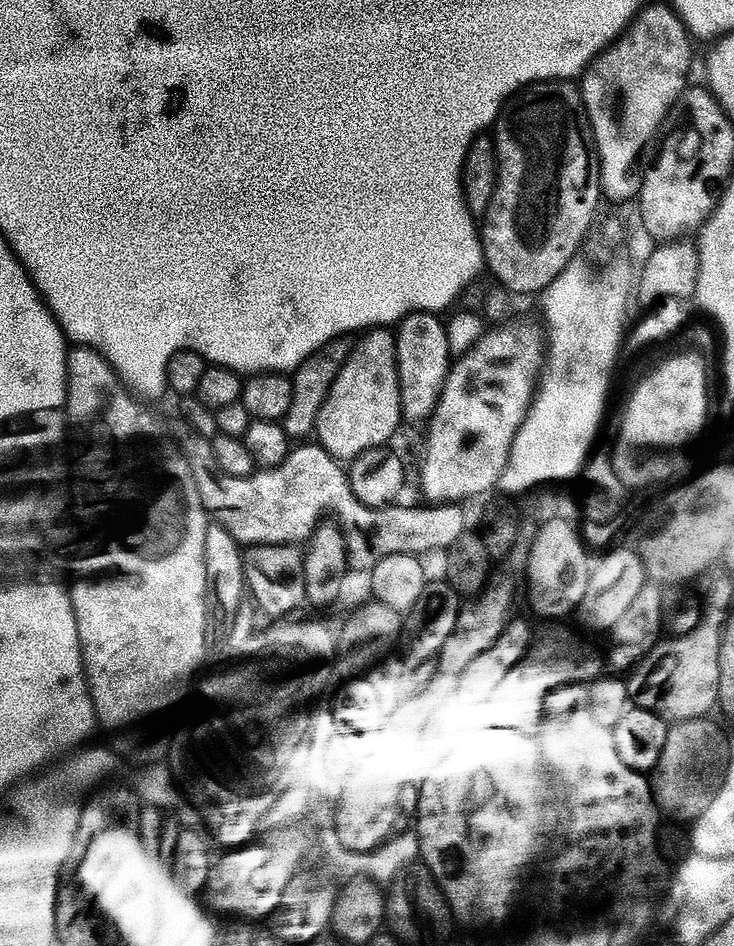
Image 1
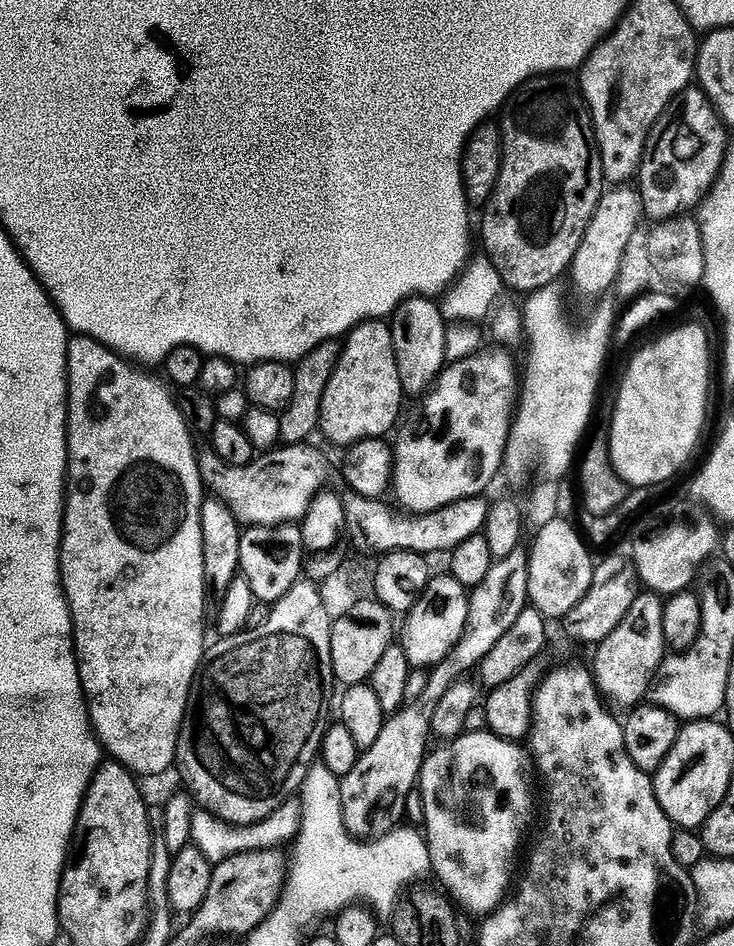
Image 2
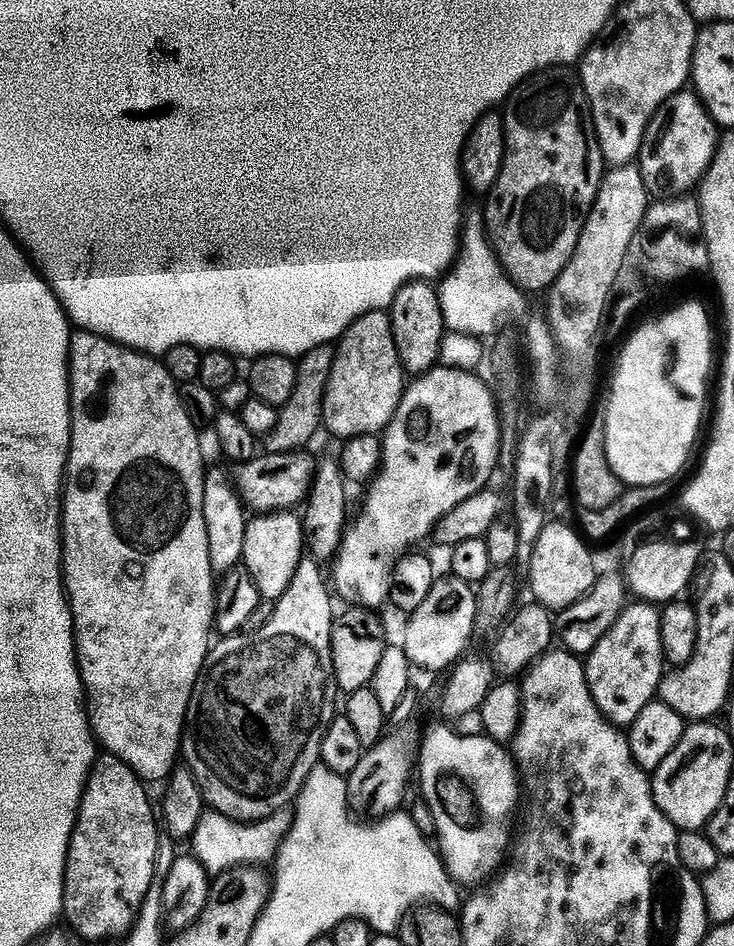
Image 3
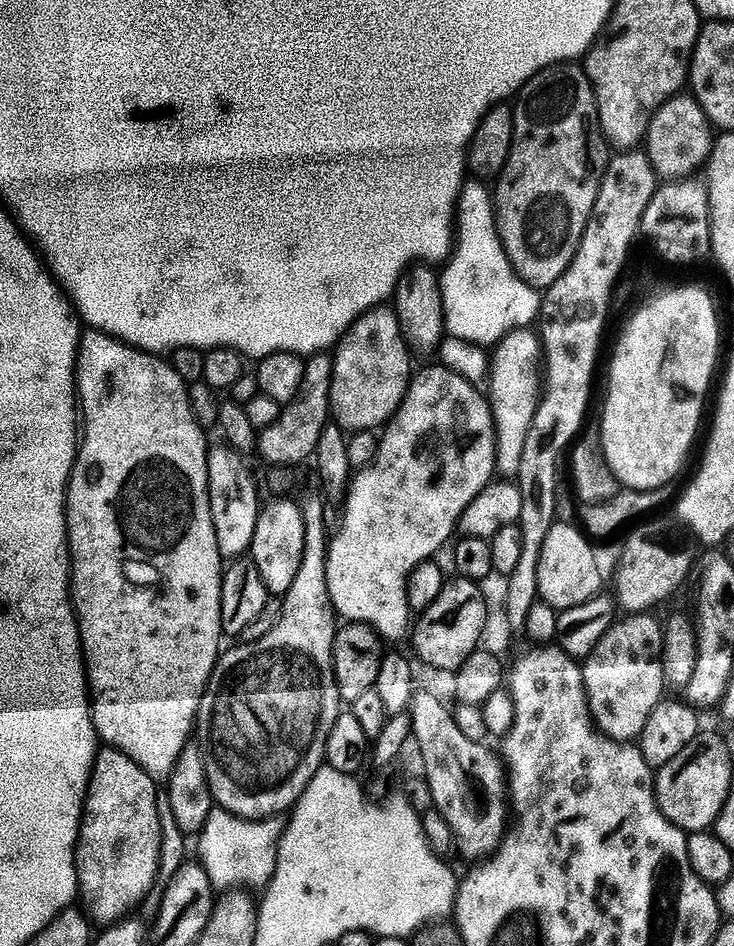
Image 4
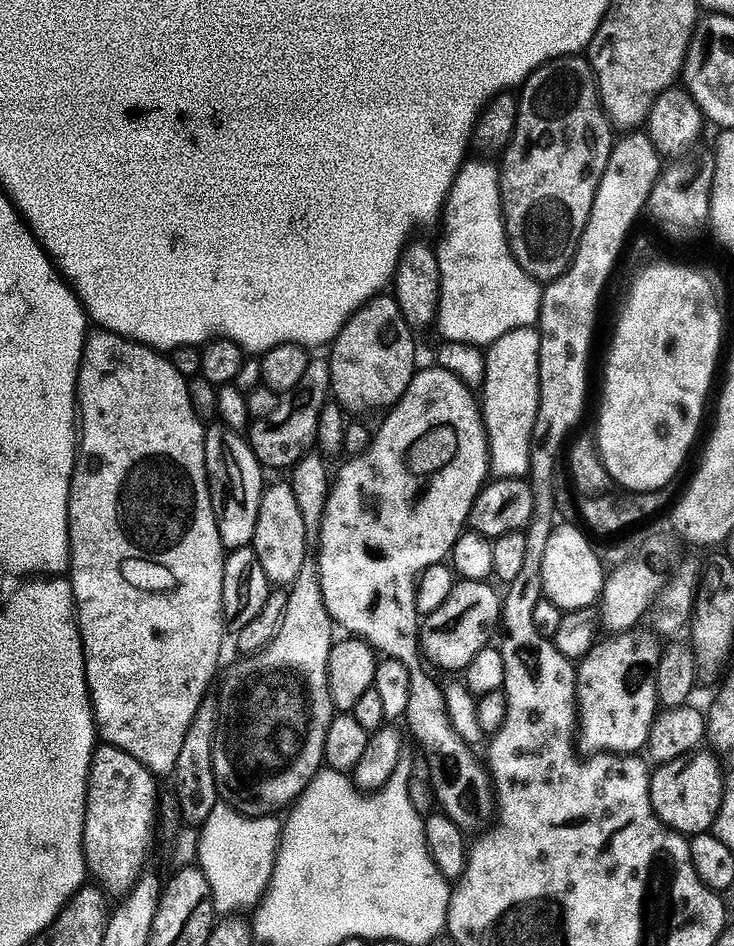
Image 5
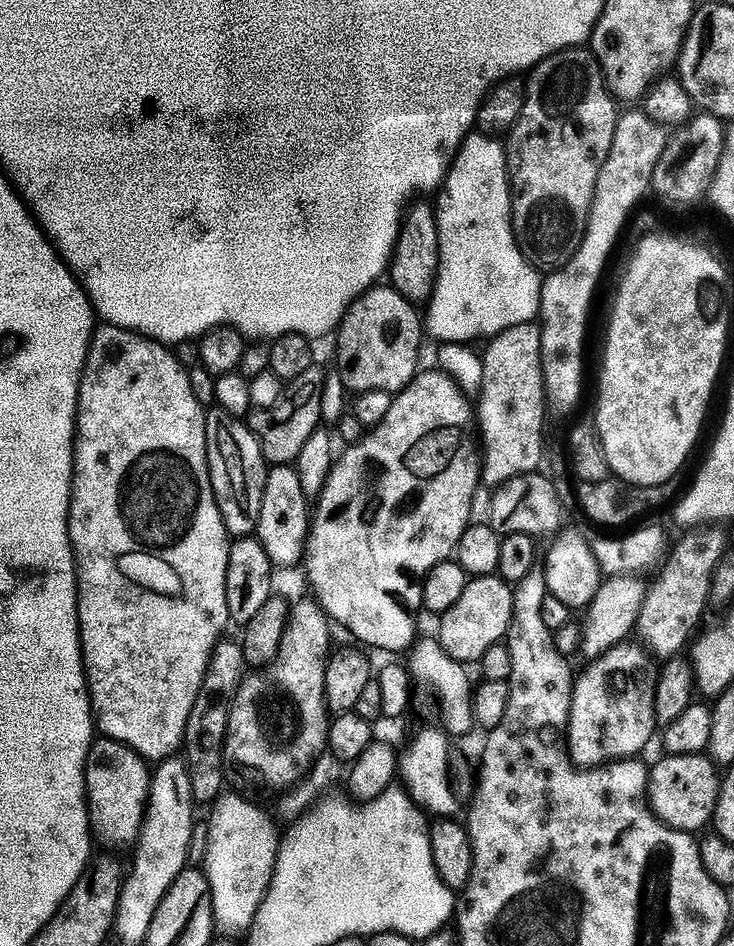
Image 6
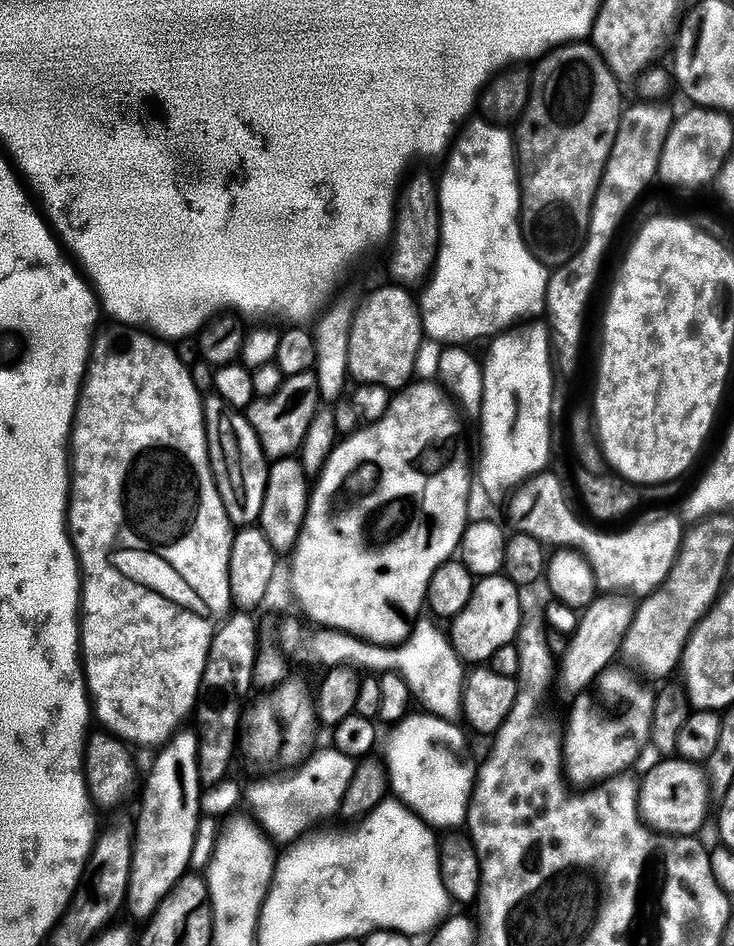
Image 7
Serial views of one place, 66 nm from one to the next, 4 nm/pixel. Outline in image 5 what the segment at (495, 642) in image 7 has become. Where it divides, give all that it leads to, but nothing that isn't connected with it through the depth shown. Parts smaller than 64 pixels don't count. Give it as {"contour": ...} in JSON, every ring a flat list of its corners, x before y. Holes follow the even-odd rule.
{"contour":[[460,580,450,598,434,614,426,617,420,633,423,655,448,672,463,673,471,666,478,654,493,643,492,631,502,624,502,596,492,589,486,580]]}

